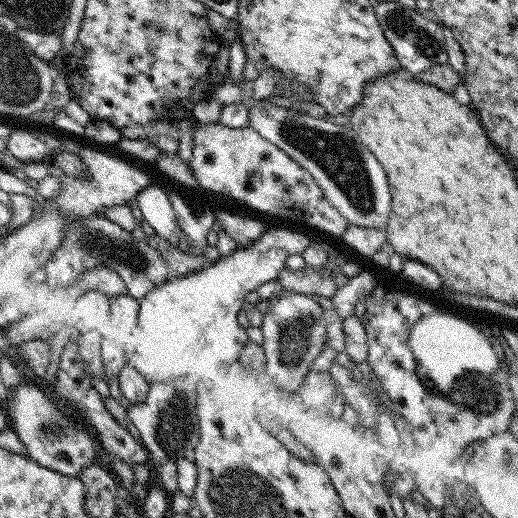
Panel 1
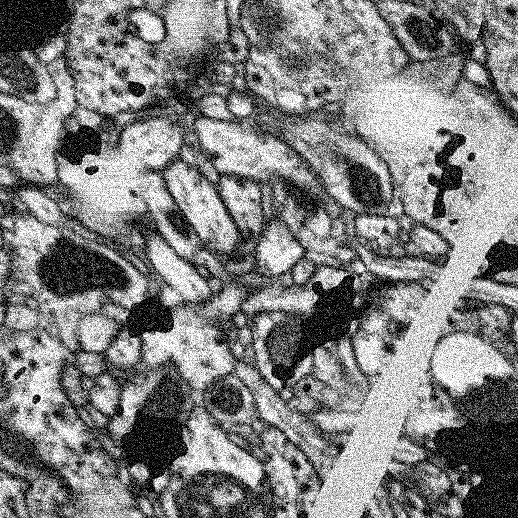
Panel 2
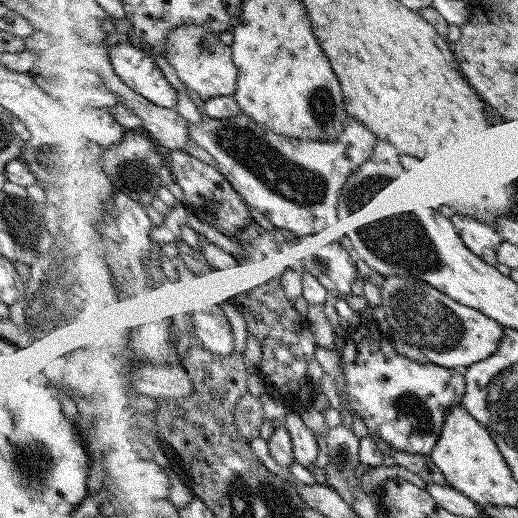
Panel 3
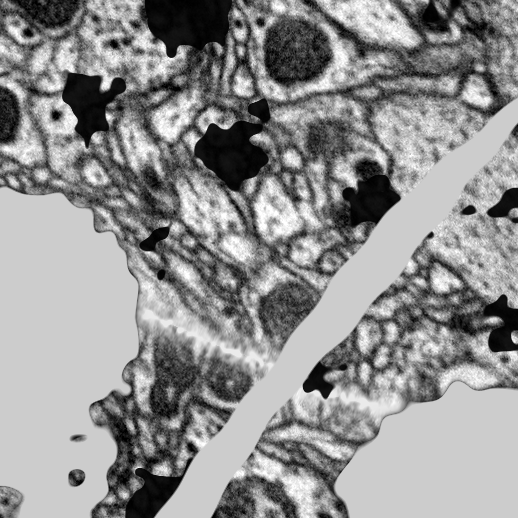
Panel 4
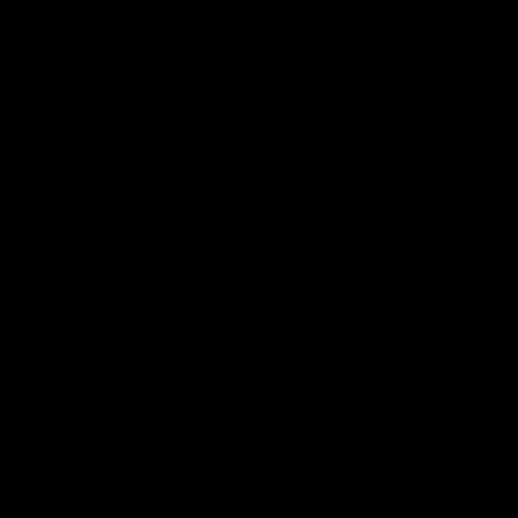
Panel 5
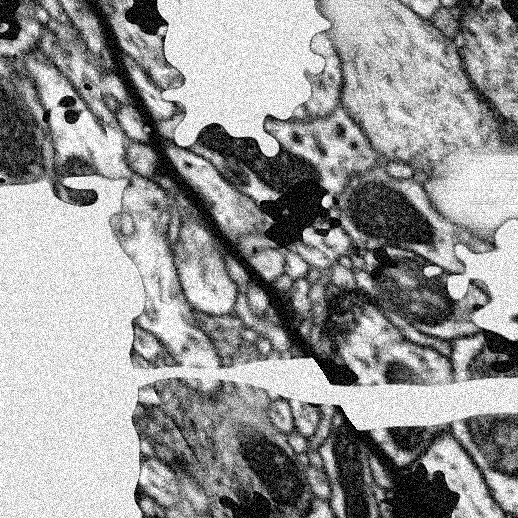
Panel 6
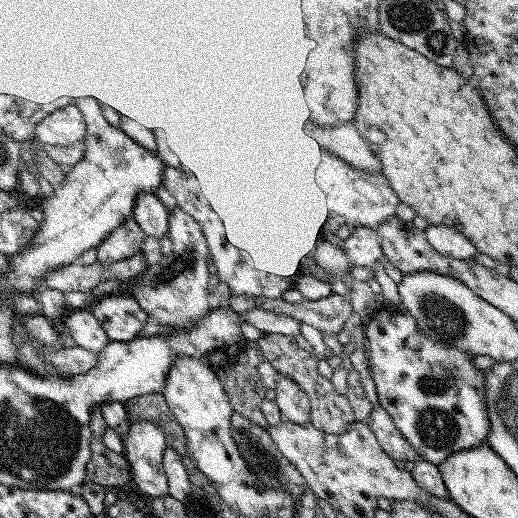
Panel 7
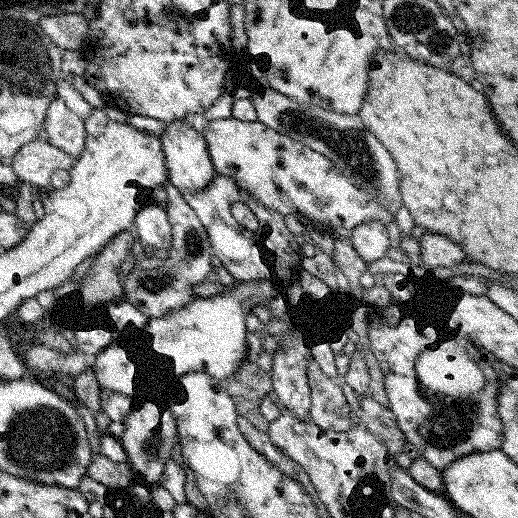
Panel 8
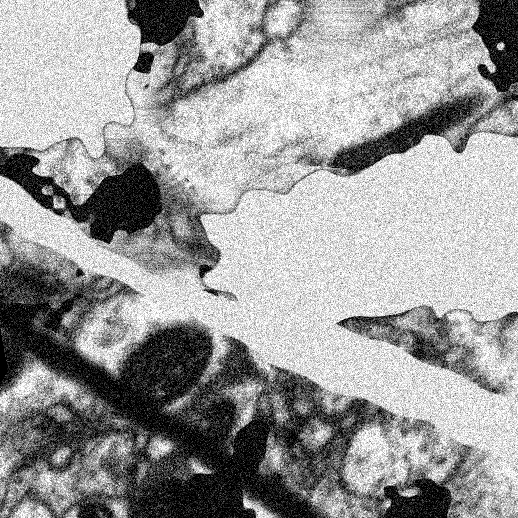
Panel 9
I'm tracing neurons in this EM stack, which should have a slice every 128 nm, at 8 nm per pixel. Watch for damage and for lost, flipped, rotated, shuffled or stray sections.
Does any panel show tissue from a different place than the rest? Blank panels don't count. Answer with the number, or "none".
9

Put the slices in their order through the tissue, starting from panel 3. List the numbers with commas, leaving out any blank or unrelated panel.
3, 6, 7, 8, 1, 2, 4

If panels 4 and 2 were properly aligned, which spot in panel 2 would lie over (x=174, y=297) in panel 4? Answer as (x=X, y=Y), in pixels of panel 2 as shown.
(x=191, y=322)

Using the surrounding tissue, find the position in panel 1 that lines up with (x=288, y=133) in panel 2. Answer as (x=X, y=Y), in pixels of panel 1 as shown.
(x=291, y=139)

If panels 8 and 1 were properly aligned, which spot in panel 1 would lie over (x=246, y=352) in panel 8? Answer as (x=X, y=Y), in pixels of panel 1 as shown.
(x=240, y=338)

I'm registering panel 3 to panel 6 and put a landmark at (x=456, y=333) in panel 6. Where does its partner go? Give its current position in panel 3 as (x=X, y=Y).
(x=473, y=360)

